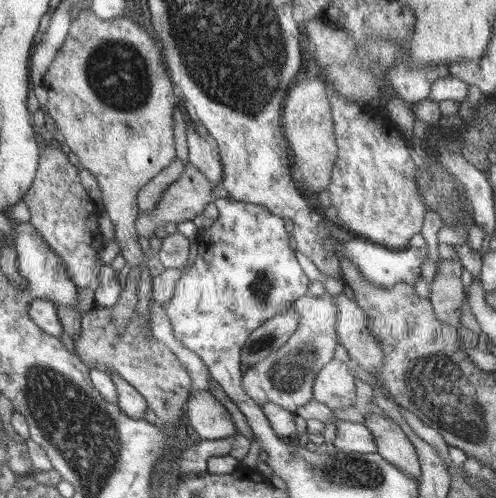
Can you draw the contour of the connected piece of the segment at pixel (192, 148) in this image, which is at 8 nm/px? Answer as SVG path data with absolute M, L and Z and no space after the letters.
M187 128L187 164L191 164L193 168L197 168L197 172L207 176L207 180L213 186L217 186L223 178L221 162L213 158L209 144L191 128Z

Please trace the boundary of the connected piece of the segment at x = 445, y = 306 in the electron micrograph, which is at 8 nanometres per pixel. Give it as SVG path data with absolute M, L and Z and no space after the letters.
M439 260L437 272L429 284L429 300L437 320L455 328L461 324L461 306L465 302L465 288L459 280L461 270L459 260Z

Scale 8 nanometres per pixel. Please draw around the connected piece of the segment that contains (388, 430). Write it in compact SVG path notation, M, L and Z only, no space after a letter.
M367 414L365 416L365 428L369 430L373 442L375 442L375 454L409 474L413 480L419 482L421 470L419 470L419 458L415 454L415 448L409 444L401 428L379 414Z

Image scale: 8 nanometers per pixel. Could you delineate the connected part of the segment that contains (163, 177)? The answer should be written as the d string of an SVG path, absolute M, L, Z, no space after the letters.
M175 158L167 168L163 168L149 184L145 184L139 192L137 192L137 206L141 212L153 212L155 206L159 204L163 192L167 186L171 186L175 180L179 180L179 176L183 174L183 162L179 158Z

